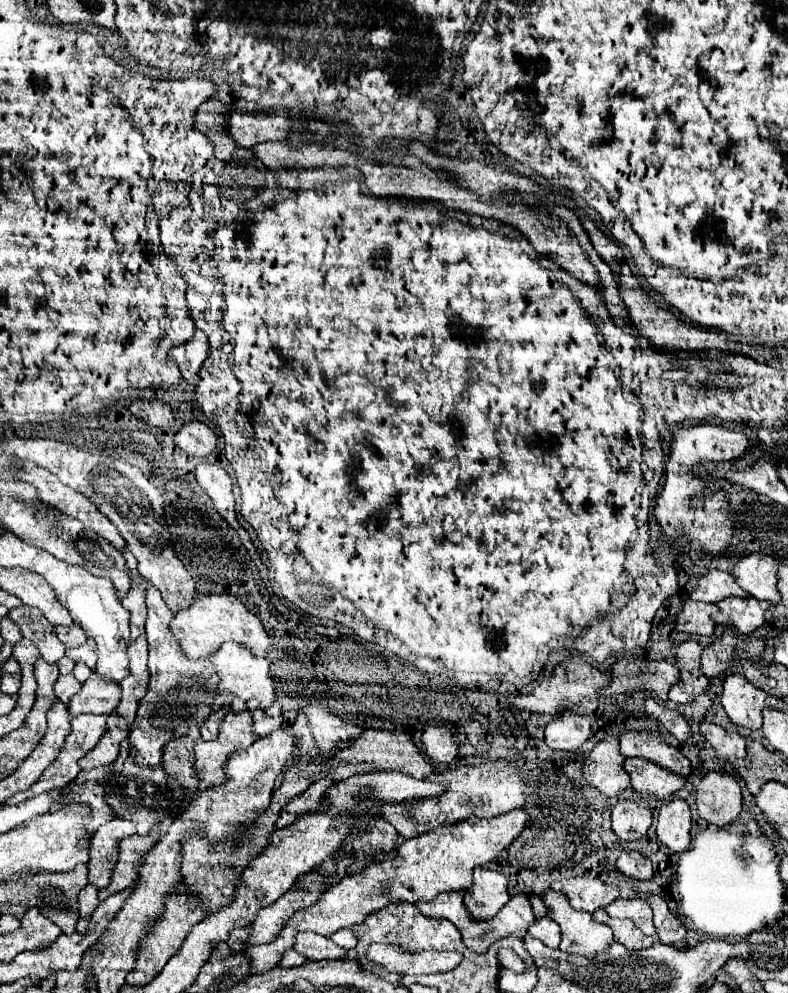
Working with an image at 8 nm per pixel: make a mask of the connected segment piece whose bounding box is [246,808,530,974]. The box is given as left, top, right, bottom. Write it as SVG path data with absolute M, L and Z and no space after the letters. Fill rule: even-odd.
M516 808L494 818L470 816L468 820L462 820L458 824L442 826L438 830L406 840L404 844L400 844L396 862L388 860L380 866L370 864L368 870L358 876L344 876L344 880L324 892L324 900L320 900L320 904L304 908L304 912L296 912L296 916L292 916L292 920L288 920L288 924L282 928L278 940L274 940L272 944L248 948L246 954L252 958L252 974L262 974L276 968L282 952L292 948L298 930L318 930L318 934L330 936L336 930L360 924L370 912L380 910L390 902L406 900L414 904L416 900L432 900L442 890L466 890L468 886L472 886L474 868L488 864L504 848L508 848L512 840L528 826L528 818L530 816L524 808Z

